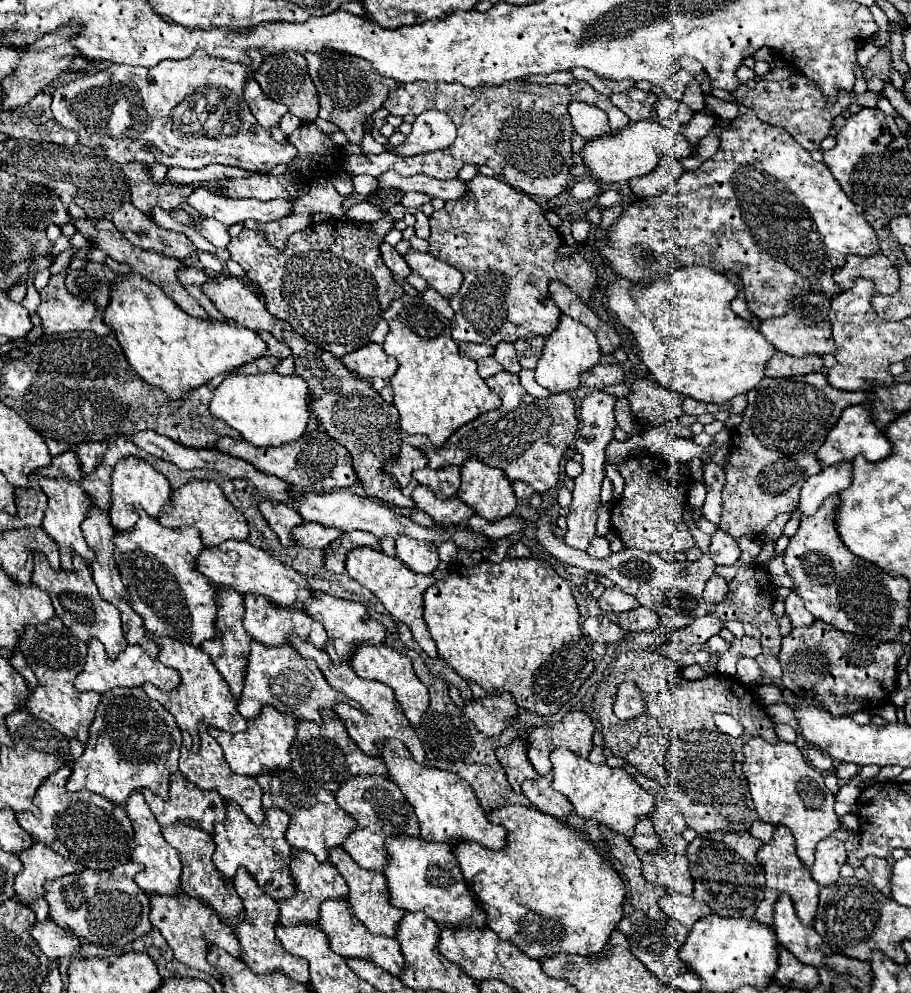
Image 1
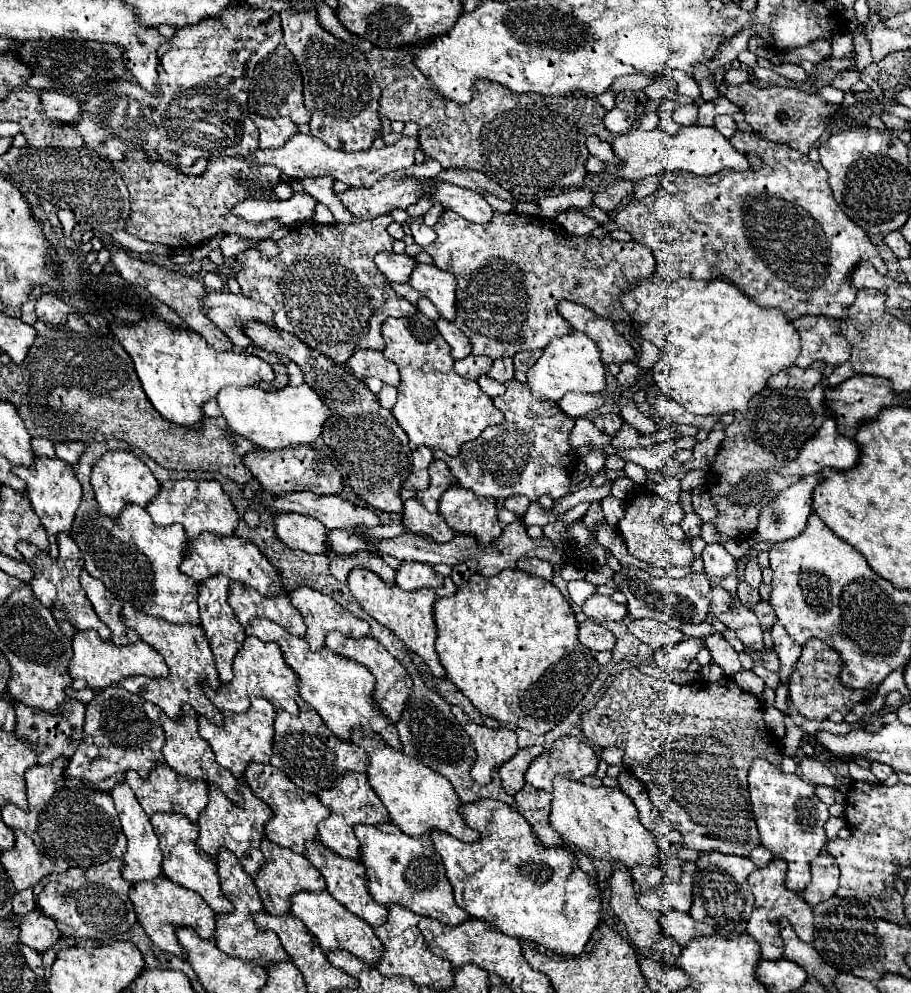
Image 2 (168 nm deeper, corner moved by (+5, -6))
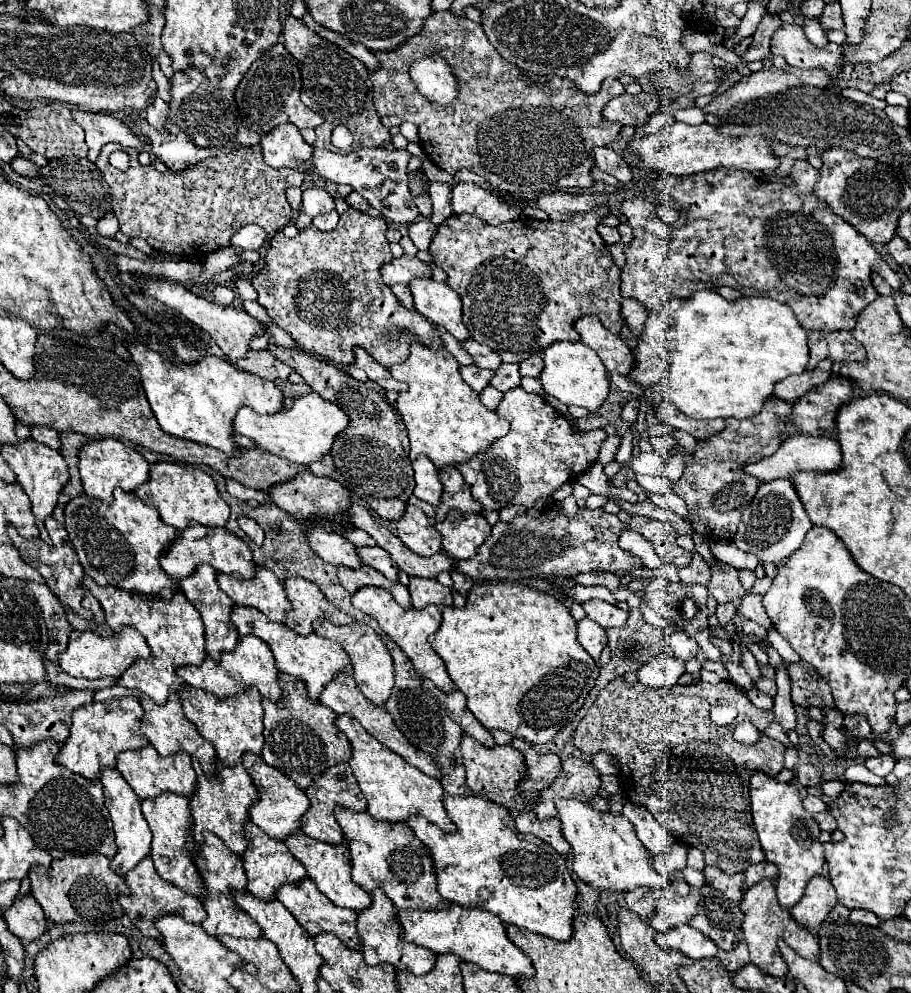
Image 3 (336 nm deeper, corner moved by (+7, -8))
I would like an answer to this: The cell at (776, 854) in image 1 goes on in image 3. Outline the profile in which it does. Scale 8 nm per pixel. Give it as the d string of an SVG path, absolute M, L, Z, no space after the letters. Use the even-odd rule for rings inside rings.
M763 878L761 882L757 882L755 886L751 886L741 902L741 910L745 912L745 920L743 920L743 938L747 938L747 946L751 952L751 962L755 966L759 966L763 972L769 972L773 976L785 976L787 968L785 968L785 960L781 960L781 952L777 946L777 938L783 936L785 942L803 958L811 958L811 960L819 960L819 940L813 932L809 932L805 926L797 924L791 916L791 912L787 908L781 908L781 904L777 902L777 894L775 894L775 884L771 878Z

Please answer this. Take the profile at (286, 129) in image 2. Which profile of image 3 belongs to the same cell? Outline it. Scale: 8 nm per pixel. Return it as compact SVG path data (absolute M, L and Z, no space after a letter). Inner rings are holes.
M279 124L273 132L265 134L261 138L261 148L263 148L263 158L269 166L273 168L293 168L301 172L305 166L301 162L311 158L313 148L303 140L299 134L297 126L293 124Z

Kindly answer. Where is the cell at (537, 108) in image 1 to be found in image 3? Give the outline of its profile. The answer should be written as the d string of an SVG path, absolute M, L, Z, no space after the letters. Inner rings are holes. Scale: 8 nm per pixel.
M451 10L433 12L433 16L425 20L425 26L419 34L389 52L375 52L375 56L379 60L379 68L369 70L369 76L375 88L373 96L379 116L397 116L401 120L413 122L419 128L419 142L425 154L441 170L453 174L459 168L469 168L475 174L483 176L495 190L507 192L515 198L531 200L539 198L541 194L557 192L563 188L591 188L591 168L595 166L593 148L605 146L621 130L621 124L605 122L601 116L603 106L625 92L619 80L607 78L599 92L595 92L593 96L579 92L567 78L559 76L553 76L553 80L549 82L531 86L521 74L521 70L515 64L503 60L501 54L491 46L481 24L465 16L457 16ZM433 52L441 52L451 64L453 72L457 72L455 76L459 82L459 96L449 106L429 102L417 92L415 84L411 82L410 65L417 58L429 56Z

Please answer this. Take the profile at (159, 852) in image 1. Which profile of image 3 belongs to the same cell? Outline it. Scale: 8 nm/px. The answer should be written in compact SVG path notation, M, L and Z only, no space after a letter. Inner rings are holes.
M105 768L101 774L101 784L103 784L103 792L105 792L105 806L109 810L113 830L115 830L115 840L117 840L117 854L115 854L111 866L119 876L125 876L143 858L149 856L149 852L151 852L151 828L143 820L141 800L137 798L137 794L129 788L129 784L123 780L123 776L117 770Z

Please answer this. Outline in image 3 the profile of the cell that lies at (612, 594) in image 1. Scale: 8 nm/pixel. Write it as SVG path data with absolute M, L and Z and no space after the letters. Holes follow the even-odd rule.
M587 600L583 608L585 608L587 618L597 622L605 630L613 626L623 626L627 622L627 612L605 600Z

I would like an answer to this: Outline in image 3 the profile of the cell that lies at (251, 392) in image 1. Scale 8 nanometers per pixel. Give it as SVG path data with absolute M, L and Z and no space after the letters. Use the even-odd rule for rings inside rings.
M309 392L307 396L297 398L291 408L283 408L275 414L259 414L249 406L241 406L233 418L233 430L237 434L249 436L259 448L297 464L311 464L327 454L335 436L345 430L347 424L349 416L337 404L325 402L317 392Z

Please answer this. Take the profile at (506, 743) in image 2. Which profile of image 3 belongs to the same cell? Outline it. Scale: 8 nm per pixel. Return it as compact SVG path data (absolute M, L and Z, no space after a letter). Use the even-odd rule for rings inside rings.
M463 734L461 752L463 752L463 764L467 768L467 786L471 790L475 790L481 796L505 806L513 814L519 814L519 812L523 812L527 808L525 800L519 796L519 790L517 790L517 782L525 774L523 754L519 750L515 750L511 744L485 748L483 744L477 744L477 740L473 740L471 736Z

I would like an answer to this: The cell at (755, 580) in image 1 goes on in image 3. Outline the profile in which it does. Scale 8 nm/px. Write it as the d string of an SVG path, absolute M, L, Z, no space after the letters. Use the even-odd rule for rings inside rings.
M659 656L645 664L641 670L637 670L639 682L651 686L651 688L673 688L677 680L685 674L685 662L675 656Z

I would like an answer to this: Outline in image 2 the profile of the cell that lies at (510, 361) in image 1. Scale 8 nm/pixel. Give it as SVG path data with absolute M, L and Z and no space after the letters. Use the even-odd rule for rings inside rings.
M499 358L499 362L493 362L493 368L489 372L489 378L505 384L505 382L513 380L513 374L515 374L513 360L511 358Z

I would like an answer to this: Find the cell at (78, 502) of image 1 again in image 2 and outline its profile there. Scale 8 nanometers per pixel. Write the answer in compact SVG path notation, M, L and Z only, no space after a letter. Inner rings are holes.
M35 456L33 466L13 466L13 474L25 480L27 484L27 498L41 518L41 524L47 532L49 538L49 554L51 558L57 558L57 534L59 532L71 532L71 524L75 518L75 512L81 502L81 486L79 480L73 474L73 468L67 466L67 462L59 458L45 458L45 456Z

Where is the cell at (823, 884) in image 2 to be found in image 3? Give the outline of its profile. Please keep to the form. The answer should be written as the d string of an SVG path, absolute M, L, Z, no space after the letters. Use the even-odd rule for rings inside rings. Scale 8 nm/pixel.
M817 874L809 880L803 898L791 908L791 916L803 926L807 924L809 928L817 928L835 904L837 894L833 892L833 884L829 884L827 876Z

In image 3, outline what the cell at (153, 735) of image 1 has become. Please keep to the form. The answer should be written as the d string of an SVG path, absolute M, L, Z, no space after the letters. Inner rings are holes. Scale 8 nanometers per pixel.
M135 696L109 698L107 702L91 702L77 708L77 712L73 712L69 738L57 754L57 762L87 780L99 780L105 768L115 768L117 754L149 746L147 736L141 732L141 714L141 702Z

